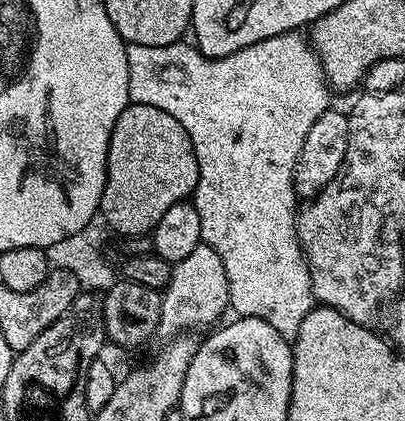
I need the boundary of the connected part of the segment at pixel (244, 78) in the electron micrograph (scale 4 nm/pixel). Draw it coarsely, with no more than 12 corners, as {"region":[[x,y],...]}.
{"region":[[303,33],[128,46],[186,128],[228,305],[295,340],[298,156],[330,108]]}

